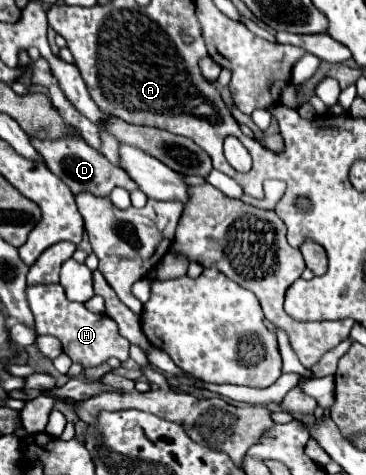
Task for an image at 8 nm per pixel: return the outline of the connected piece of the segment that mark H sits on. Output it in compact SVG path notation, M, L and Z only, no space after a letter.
M34 285L28 287L28 303L36 319L38 335L52 335L60 339L64 353L72 359L72 363L80 363L86 367L96 367L106 363L110 357L126 361L130 355L130 343L118 333L118 325L108 315L90 313L82 303L70 303L64 297L64 289L60 285Z

